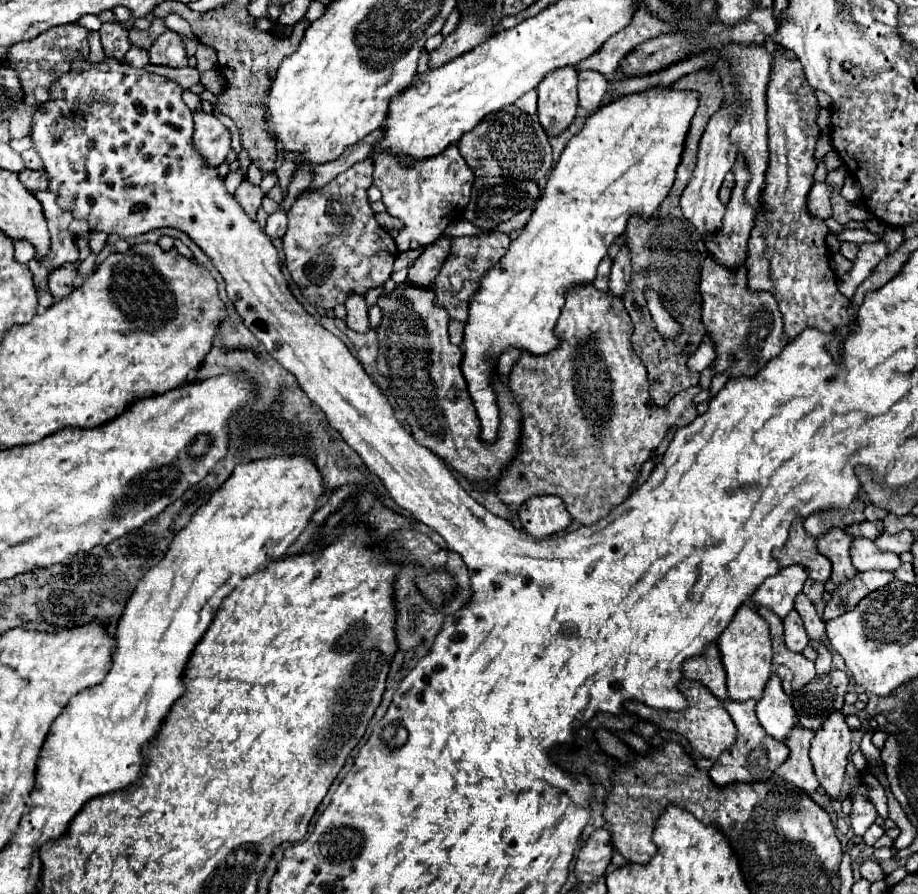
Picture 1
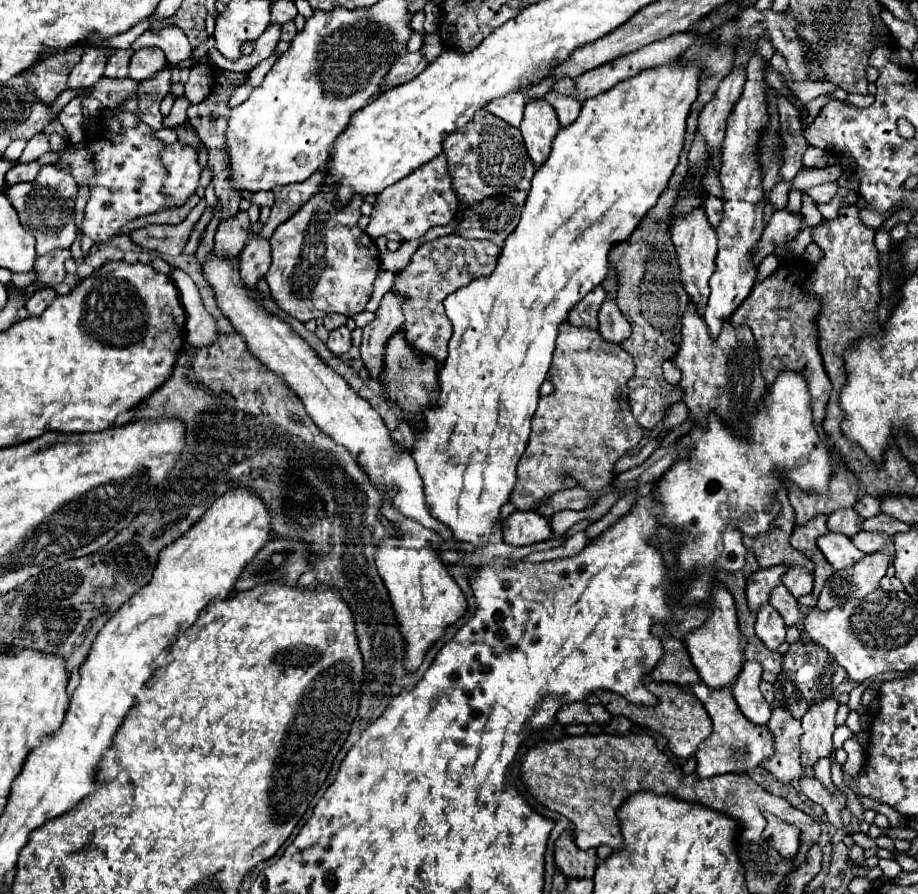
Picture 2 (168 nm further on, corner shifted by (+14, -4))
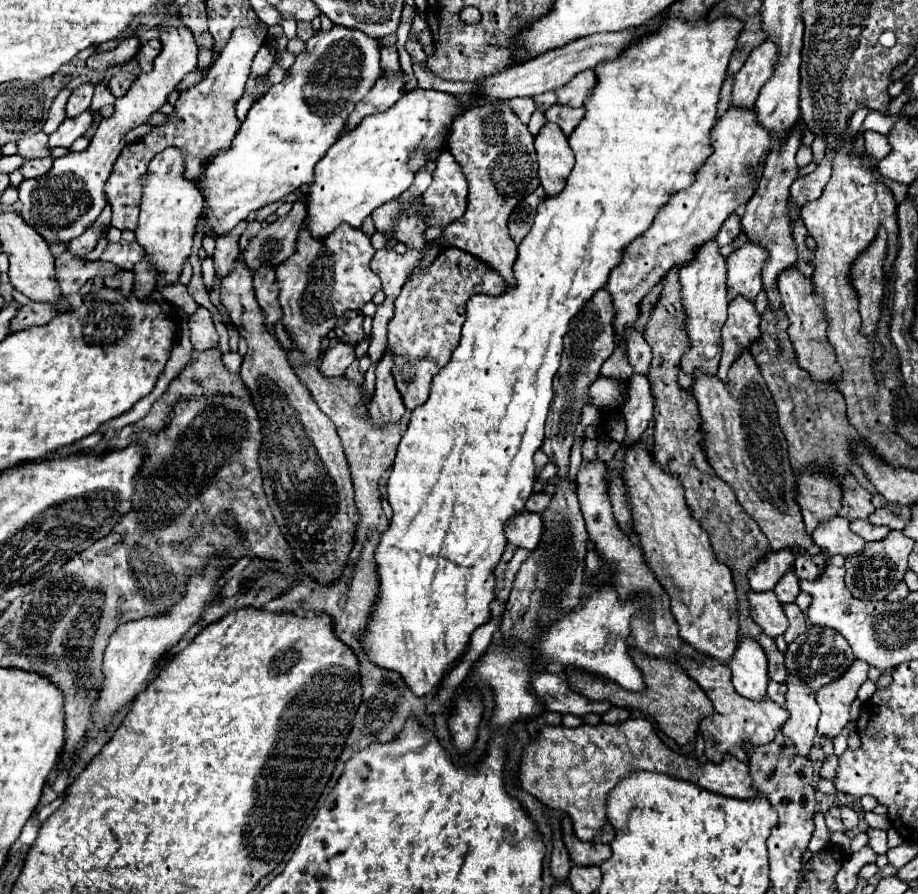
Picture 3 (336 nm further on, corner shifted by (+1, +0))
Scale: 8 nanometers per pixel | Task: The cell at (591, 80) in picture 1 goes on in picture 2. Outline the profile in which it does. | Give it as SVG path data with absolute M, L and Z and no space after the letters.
M556 90L548 92L548 94L546 94L546 100L556 108L560 126L568 126L568 124L572 124L572 122L578 118L580 108L582 108L582 102L580 102L580 100L576 100L574 96L560 94L560 92L556 92Z

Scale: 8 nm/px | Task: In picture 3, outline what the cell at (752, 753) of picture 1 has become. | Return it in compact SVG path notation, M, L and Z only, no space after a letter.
M703 656L701 662L695 662L691 658L677 658L677 662L685 668L685 672L705 690L713 704L713 714L703 718L699 724L699 730L705 738L705 756L711 762L721 762L723 756L731 746L743 746L745 742L751 742L753 746L767 744L775 738L775 732L785 724L789 718L787 710L765 698L763 702L751 702L743 696L739 696L731 686L731 670L721 664L719 660L713 660L709 656Z

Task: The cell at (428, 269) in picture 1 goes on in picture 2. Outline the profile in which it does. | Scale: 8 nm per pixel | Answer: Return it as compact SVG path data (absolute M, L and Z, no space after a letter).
M394 290L386 292L386 296L382 298L382 304L376 310L374 316L376 318L368 326L364 326L360 354L362 354L364 366L370 370L370 376L380 380L382 348L384 348L386 340L398 328L402 328L402 322L404 322L404 318L402 318L402 300L398 298L398 294L394 294Z

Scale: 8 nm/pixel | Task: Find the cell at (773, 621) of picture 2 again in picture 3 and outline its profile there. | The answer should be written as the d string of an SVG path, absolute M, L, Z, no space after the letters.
M749 592L751 618L755 618L757 626L771 638L783 634L787 630L787 616L783 614L783 606L779 604L775 592Z

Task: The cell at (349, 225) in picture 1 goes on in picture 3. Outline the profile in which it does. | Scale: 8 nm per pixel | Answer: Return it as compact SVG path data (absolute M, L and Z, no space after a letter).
M339 226L335 232L331 232L325 240L315 240L307 228L299 232L297 238L297 250L291 258L287 258L277 272L279 282L279 302L283 306L283 326L289 338L295 342L297 350L303 354L303 362L315 362L321 354L321 338L325 338L337 324L339 316L347 310L359 310L363 304L367 304L379 290L381 280L379 276L369 268L369 262L373 258L375 250L369 242L369 236L365 236L361 230L355 230L351 226Z

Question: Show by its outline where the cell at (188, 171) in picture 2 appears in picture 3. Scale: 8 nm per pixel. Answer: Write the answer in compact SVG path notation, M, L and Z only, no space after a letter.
M167 148L157 154L147 170L147 182L143 186L139 226L135 230L139 246L145 250L145 258L155 268L157 286L171 286L179 280L185 260L191 256L195 226L203 208L203 196L195 182L183 178L183 156L179 148Z

